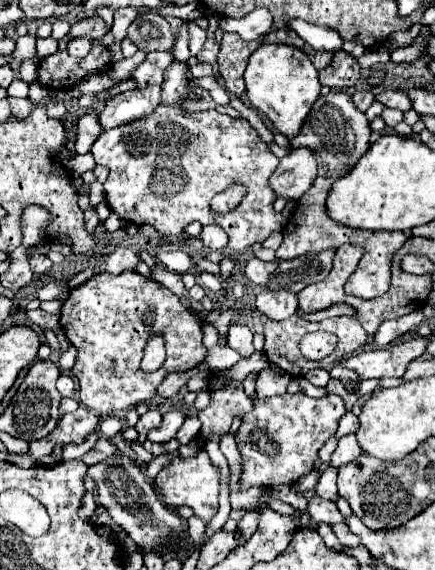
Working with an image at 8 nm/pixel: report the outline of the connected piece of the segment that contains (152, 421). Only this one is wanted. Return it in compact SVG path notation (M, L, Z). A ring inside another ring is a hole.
M147 411L145 415L141 415L139 421L137 421L137 425L135 425L135 429L139 431L139 441L145 441L147 433L151 429L159 427L159 423L161 423L161 413L159 411Z

